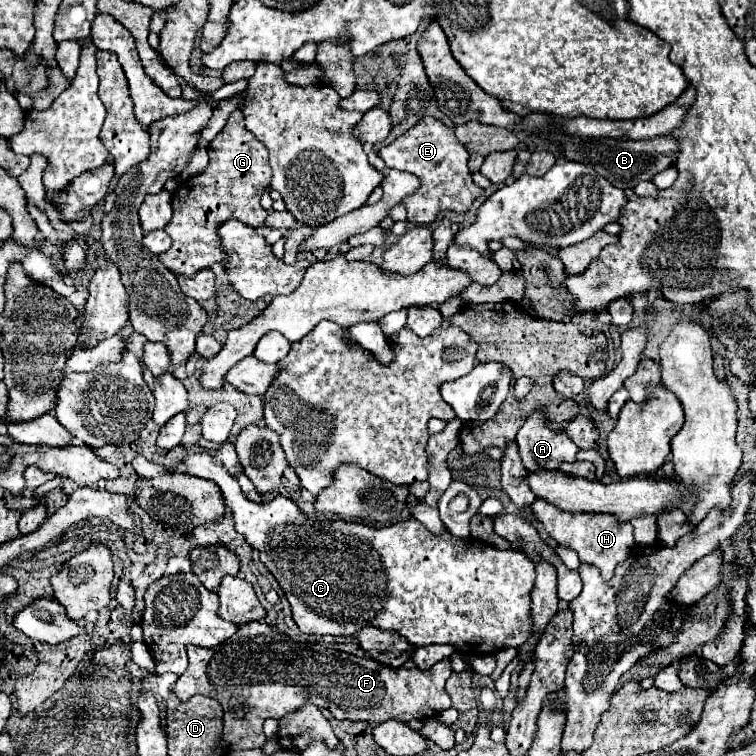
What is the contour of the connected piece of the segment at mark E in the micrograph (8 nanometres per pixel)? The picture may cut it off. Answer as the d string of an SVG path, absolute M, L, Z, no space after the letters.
M425 116L419 124L415 124L411 130L407 130L403 136L399 136L395 142L379 150L379 156L385 160L389 168L405 170L421 180L421 188L407 196L403 200L407 208L407 220L419 226L431 224L439 212L443 210L455 210L465 212L469 210L471 202L483 192L479 186L473 184L471 172L469 172L469 152L465 146L455 138L453 130L447 128L441 120Z

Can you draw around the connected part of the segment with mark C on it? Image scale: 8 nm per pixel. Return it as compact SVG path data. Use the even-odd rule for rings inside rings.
M191 452L187 454L183 460L181 460L181 466L185 466L185 472L187 474L193 474L193 476L201 476L201 478L207 478L207 480L213 480L219 488L221 488L221 494L223 494L223 500L225 504L233 510L233 516L235 516L235 528L237 532L241 532L245 536L245 540L257 548L261 552L261 562L273 572L273 576L279 580L289 604L291 604L291 610L293 610L293 620L295 624L299 626L301 632L305 634L333 634L333 636L351 636L355 632L359 632L361 628L365 626L377 626L377 628L383 628L383 630L395 630L399 632L401 636L405 636L413 646L429 646L429 644L453 644L457 652L463 652L463 654L469 654L469 656L477 656L477 654L491 654L491 652L497 652L501 648L519 648L523 646L529 638L531 638L531 632L533 632L533 618L531 618L531 590L535 586L535 566L533 562L523 556L523 552L515 552L515 550L497 550L489 544L483 544L475 538L467 538L467 540L461 540L461 538L455 538L455 536L433 536L421 522L417 520L401 520L393 526L387 526L387 528L369 528L365 524L357 524L357 522L343 522L343 520L325 520L325 522L317 522L317 520L311 520L307 518L305 514L301 514L301 510L297 508L297 504L289 498L273 498L271 502L267 504L255 504L251 500L247 500L237 484L237 480L233 476L227 474L227 470L223 468L223 462L209 454L209 452Z

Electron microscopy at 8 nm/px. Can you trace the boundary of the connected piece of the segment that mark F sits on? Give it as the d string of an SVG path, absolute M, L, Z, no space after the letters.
M247 622L225 644L211 650L189 646L187 654L189 668L179 676L173 694L183 702L195 694L217 698L225 712L223 740L231 750L263 748L267 742L263 722L267 718L279 720L307 702L327 708L337 720L367 720L373 724L385 720L425 720L452 704L443 688L453 672L449 660L441 660L427 670L391 668L371 658L327 648L325 644L295 642L267 622Z

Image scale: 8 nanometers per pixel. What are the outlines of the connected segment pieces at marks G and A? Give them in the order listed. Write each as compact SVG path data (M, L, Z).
M237 110L229 116L225 128L209 144L209 168L189 180L181 182L171 194L173 218L165 232L171 236L173 246L159 254L165 268L175 276L195 276L211 264L225 262L227 254L219 240L219 228L223 222L235 218L253 228L263 228L267 210L261 208L259 196L271 182L271 168L267 164L267 148L245 128L243 112Z
M543 408L533 410L517 432L517 446L521 460L529 472L557 470L563 462L575 462L579 446L567 436L547 424Z

